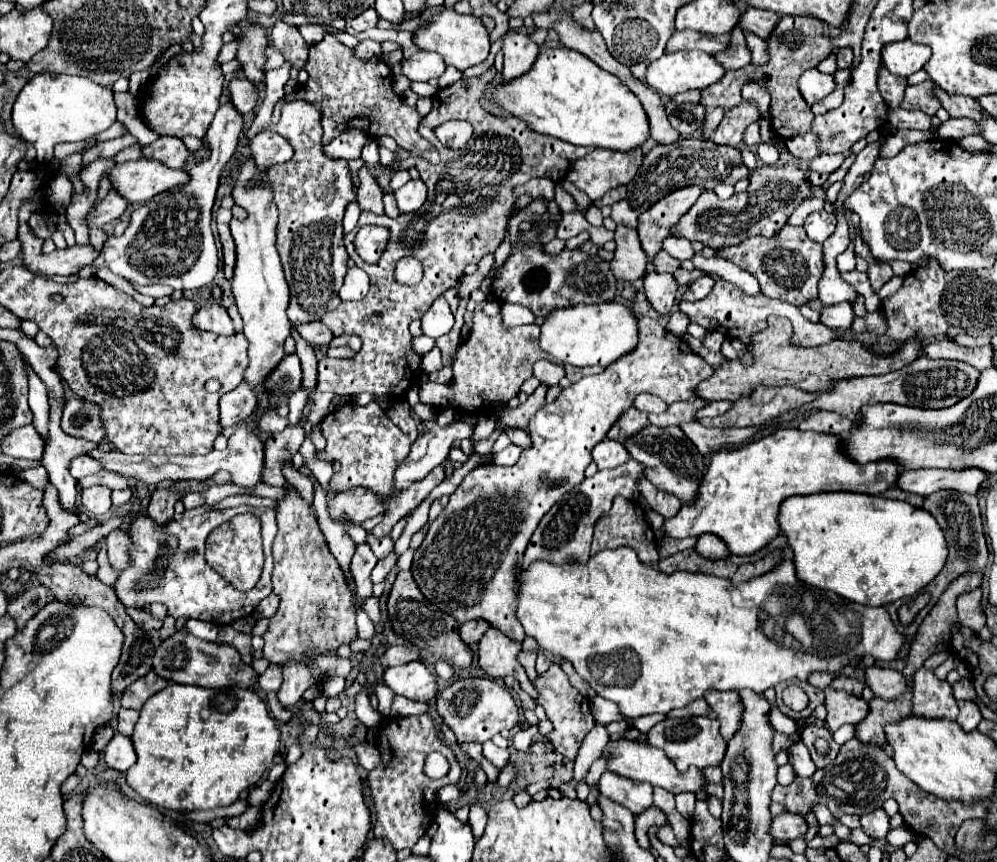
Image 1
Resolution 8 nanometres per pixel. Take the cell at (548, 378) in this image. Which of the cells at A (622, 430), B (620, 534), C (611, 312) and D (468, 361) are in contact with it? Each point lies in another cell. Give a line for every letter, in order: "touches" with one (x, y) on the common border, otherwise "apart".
A: apart
B: apart
C: touches (558, 362)
D: touches (536, 361)

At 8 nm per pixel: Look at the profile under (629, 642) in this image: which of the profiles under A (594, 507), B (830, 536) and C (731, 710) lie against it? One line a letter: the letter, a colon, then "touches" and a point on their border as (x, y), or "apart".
A: touches (557, 565)
B: touches (831, 592)
C: touches (720, 690)

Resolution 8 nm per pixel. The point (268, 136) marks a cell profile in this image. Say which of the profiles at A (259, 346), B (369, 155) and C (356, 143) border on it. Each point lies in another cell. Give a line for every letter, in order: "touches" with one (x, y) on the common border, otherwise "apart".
A: touches (255, 164)
B: apart
C: apart

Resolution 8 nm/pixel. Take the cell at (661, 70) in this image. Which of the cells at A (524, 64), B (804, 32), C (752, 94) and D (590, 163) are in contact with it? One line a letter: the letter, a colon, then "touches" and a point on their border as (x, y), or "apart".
A: apart
B: touches (716, 81)
C: apart
D: apart

